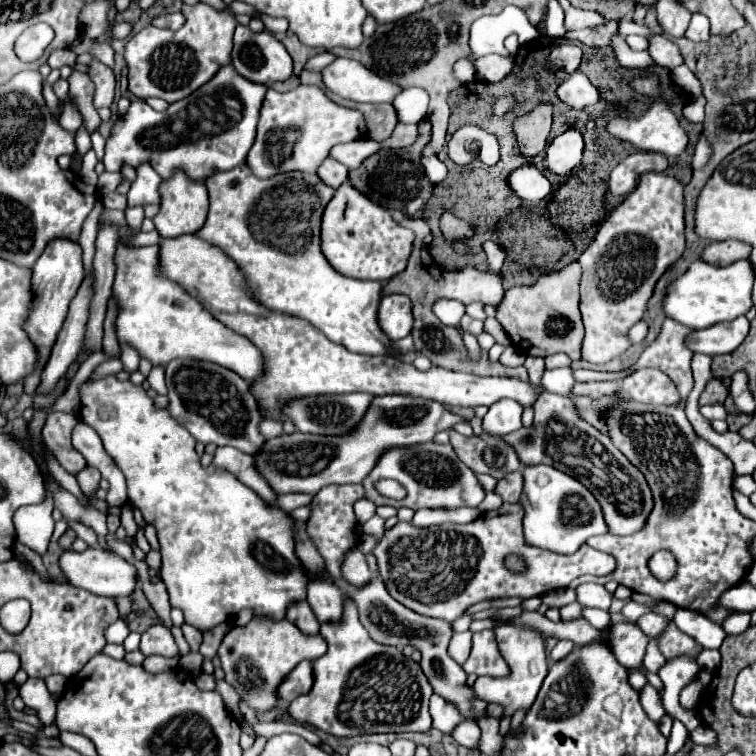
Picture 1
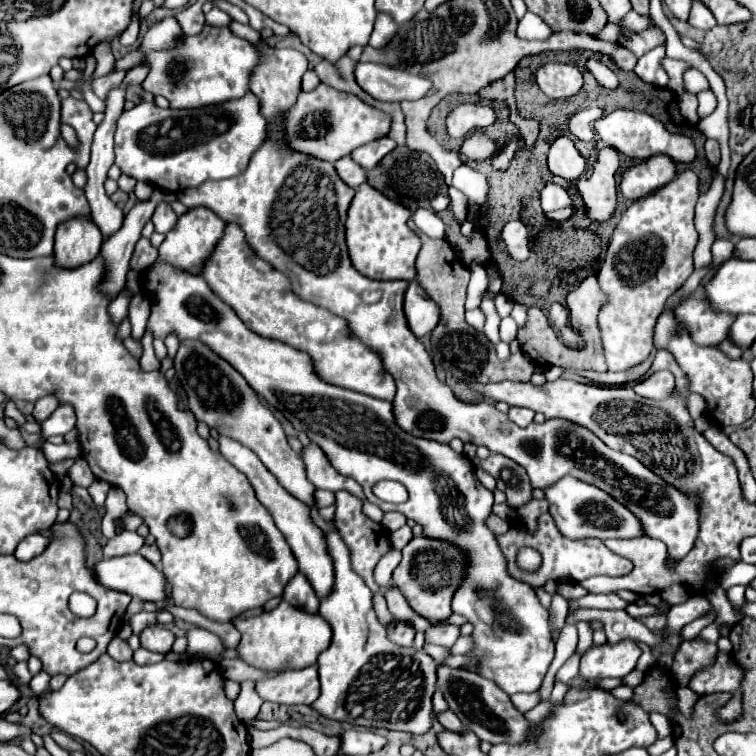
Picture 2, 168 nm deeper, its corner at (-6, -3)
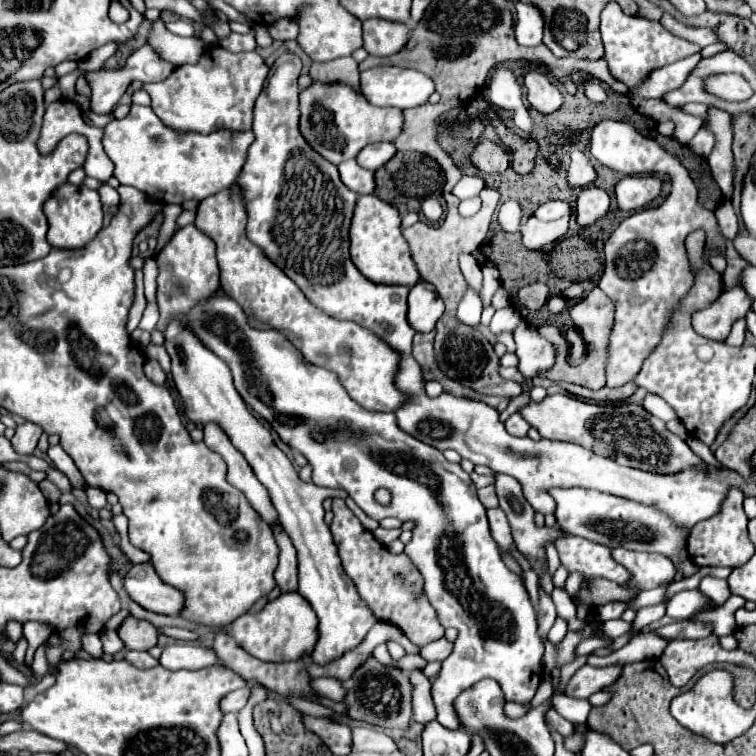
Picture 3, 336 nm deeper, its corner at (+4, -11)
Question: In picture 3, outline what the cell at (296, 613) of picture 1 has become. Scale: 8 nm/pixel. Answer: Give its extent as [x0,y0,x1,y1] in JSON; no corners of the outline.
[272,525,298,593]

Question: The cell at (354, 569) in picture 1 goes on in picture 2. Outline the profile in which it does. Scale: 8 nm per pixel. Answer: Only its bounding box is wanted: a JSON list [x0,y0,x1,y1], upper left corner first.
[374,591,394,625]

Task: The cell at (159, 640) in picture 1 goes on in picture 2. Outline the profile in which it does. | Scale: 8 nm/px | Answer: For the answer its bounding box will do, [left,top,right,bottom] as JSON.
[140,627,176,653]

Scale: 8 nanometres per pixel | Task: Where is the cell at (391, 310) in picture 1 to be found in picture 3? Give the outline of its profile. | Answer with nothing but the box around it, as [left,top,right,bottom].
[408,279,444,333]

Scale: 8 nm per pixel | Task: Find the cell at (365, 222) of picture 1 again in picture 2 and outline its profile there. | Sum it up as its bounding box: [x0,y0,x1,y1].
[346,183,420,281]

